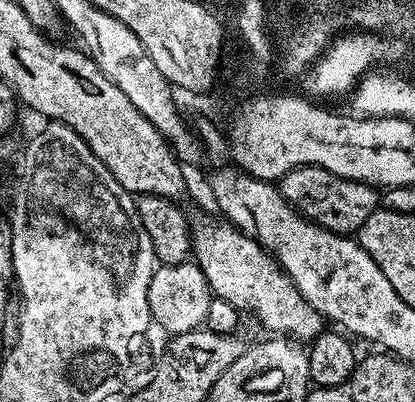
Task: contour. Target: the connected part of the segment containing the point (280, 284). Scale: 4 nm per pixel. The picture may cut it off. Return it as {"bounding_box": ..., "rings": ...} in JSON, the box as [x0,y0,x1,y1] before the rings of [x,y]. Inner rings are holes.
{"bounding_box":[191,218,323,342],"rings":[[[221,218],[216,219],[209,220],[198,228],[196,225],[191,232],[191,256],[203,270],[209,283],[209,291],[216,299],[231,302],[231,306],[242,313],[253,312],[254,318],[269,331],[266,333],[284,336],[294,342],[312,342],[323,331],[323,318],[315,310],[315,306],[305,301],[288,274],[281,271],[281,265],[256,240],[240,232],[234,224]]]}

